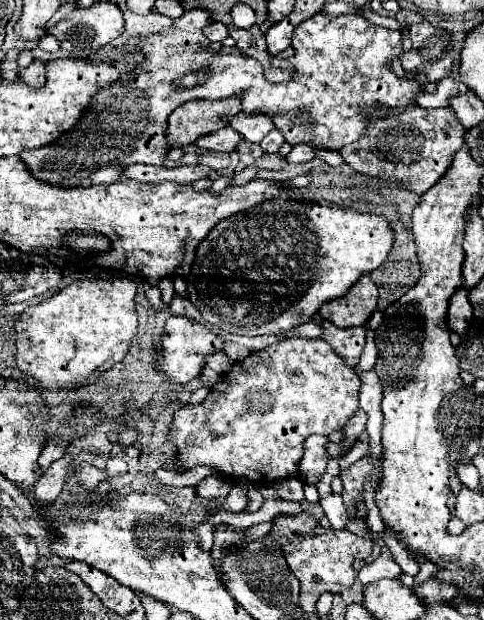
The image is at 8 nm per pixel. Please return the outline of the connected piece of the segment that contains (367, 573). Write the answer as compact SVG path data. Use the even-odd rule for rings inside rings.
M387 547L381 549L381 553L377 555L377 559L373 559L371 563L367 563L361 571L359 571L359 581L363 585L375 583L379 579L399 579L401 577L401 567L395 563L393 555L389 553Z

